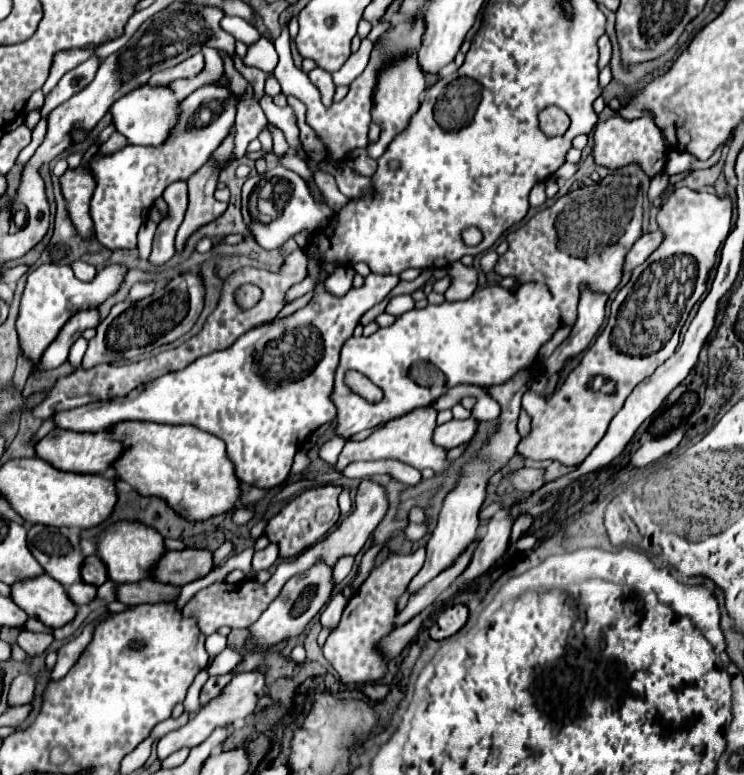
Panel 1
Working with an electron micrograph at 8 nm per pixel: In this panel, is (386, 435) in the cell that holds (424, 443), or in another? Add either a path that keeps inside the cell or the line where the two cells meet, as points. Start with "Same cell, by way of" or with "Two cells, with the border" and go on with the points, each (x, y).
Same cell, by way of (409, 429)

